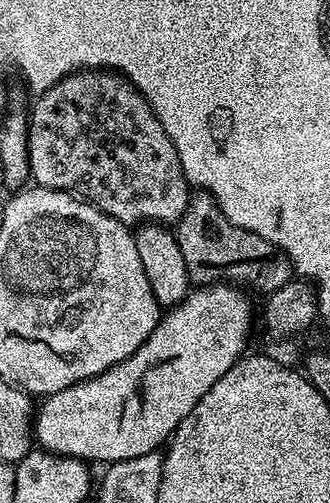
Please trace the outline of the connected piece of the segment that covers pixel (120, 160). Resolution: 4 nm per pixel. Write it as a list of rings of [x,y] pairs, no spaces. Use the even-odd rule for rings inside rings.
[[[80,69],[68,73],[56,85],[49,87],[44,93],[38,94],[34,100],[35,106],[29,109],[27,146],[29,147],[29,167],[31,168],[30,180],[38,188],[73,193],[76,197],[82,197],[89,204],[96,205],[105,215],[117,219],[128,227],[135,227],[140,223],[158,223],[167,227],[178,222],[180,215],[187,209],[189,186],[187,176],[184,175],[181,167],[181,159],[177,155],[177,147],[173,147],[169,135],[165,135],[165,127],[161,127],[157,115],[151,109],[151,104],[144,99],[143,94],[138,93],[135,86],[122,73],[116,73],[109,69]]]

